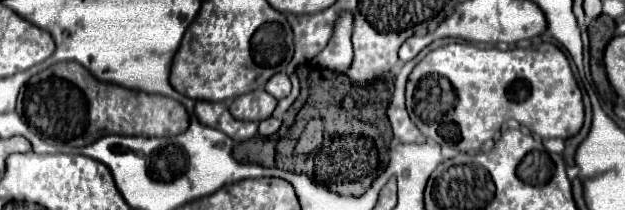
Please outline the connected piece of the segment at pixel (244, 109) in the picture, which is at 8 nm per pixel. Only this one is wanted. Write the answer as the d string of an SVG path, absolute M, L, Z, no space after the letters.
M253 90L241 98L235 98L229 110L237 120L261 122L273 114L275 106L277 106L277 100L269 96L265 90Z

